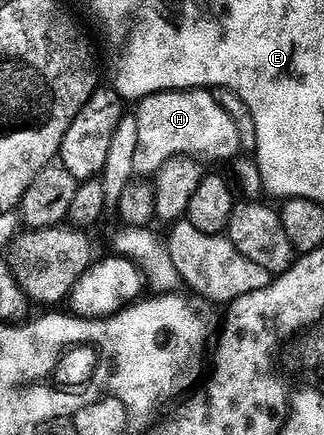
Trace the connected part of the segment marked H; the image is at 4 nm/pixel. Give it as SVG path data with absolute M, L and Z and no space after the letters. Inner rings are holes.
M209 90L161 91L146 96L137 107L140 143L136 149L134 169L139 176L157 176L166 163L183 157L203 164L226 163L229 159L239 158L243 132L239 131L233 117L214 100Z

